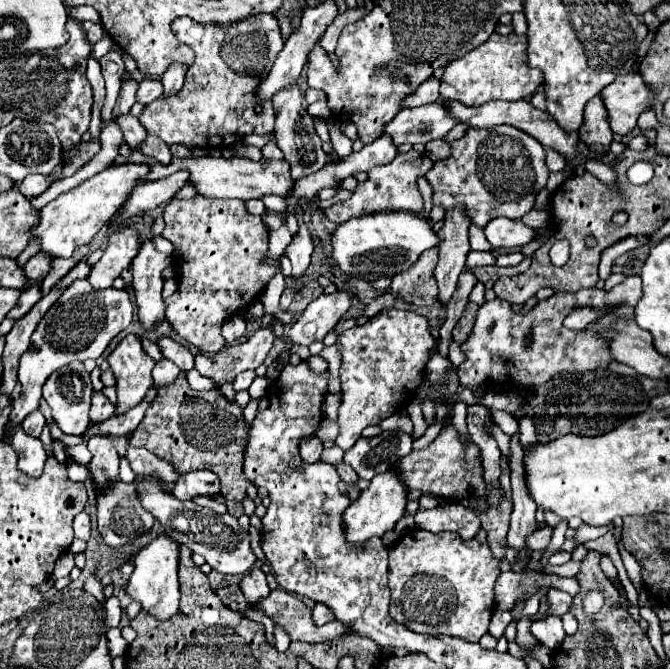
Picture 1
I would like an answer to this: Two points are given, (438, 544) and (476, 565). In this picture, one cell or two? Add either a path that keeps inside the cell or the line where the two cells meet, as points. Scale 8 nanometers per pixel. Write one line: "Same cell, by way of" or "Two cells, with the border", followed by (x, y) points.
Same cell, by way of (456, 561)

